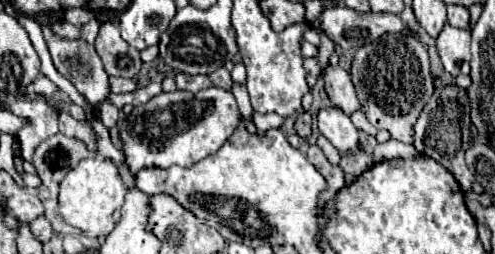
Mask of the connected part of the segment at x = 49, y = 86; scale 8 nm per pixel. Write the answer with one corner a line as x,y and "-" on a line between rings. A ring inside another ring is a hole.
39,75
27,89
21,89
21,93
27,93
27,95
47,93
47,97
53,97
57,93
57,85
51,79
47,79
45,75

